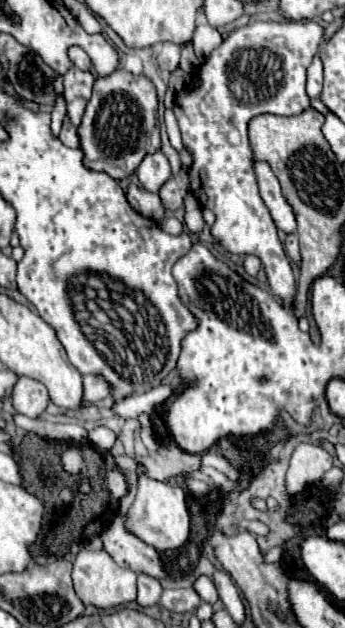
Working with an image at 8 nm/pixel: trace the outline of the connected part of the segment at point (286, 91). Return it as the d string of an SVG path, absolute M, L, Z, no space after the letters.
M256 21L256 23L250 23L246 27L236 27L228 33L228 37L222 41L220 47L216 47L206 59L204 63L198 67L198 81L200 85L196 85L194 89L182 89L176 93L176 99L174 99L174 115L176 115L176 121L180 125L180 133L182 133L182 141L184 141L184 147L190 151L192 155L192 167L190 167L190 189L192 189L192 195L200 201L202 207L214 211L216 215L216 223L212 225L212 237L216 243L220 243L220 247L224 247L228 253L236 253L236 255L254 255L262 261L262 267L266 271L266 277L268 277L268 285L272 289L274 295L278 295L286 307L292 305L292 297L296 293L296 283L294 283L294 273L292 273L292 267L290 267L290 261L284 253L284 247L276 235L276 225L272 221L272 215L270 211L266 209L266 205L262 203L262 197L258 193L258 181L256 181L256 173L254 173L254 153L252 153L252 147L250 147L250 141L248 141L248 135L246 135L246 127L248 127L248 119L256 117L256 115L262 115L262 113L274 113L274 115L298 115L302 111L306 111L310 107L310 97L306 95L306 67L310 65L312 57L318 53L318 47L320 47L320 41L324 37L324 27L320 27L318 23L314 21L286 21L286 23L274 23L274 21Z

